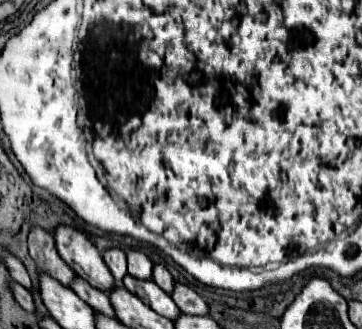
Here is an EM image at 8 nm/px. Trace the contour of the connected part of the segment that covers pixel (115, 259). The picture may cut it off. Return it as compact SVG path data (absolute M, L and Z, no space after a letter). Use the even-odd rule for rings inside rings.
M110 248L104 252L104 262L108 264L116 284L122 284L122 278L128 274L126 272L126 254L120 248Z

